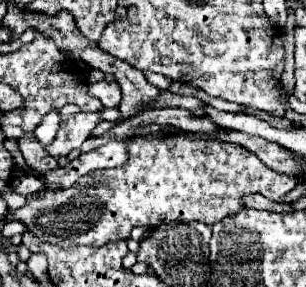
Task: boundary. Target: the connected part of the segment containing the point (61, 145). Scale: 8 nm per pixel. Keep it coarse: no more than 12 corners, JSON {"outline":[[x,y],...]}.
{"outline":[[100,112],[60,120],[48,156],[62,158],[80,148],[102,122]]}

